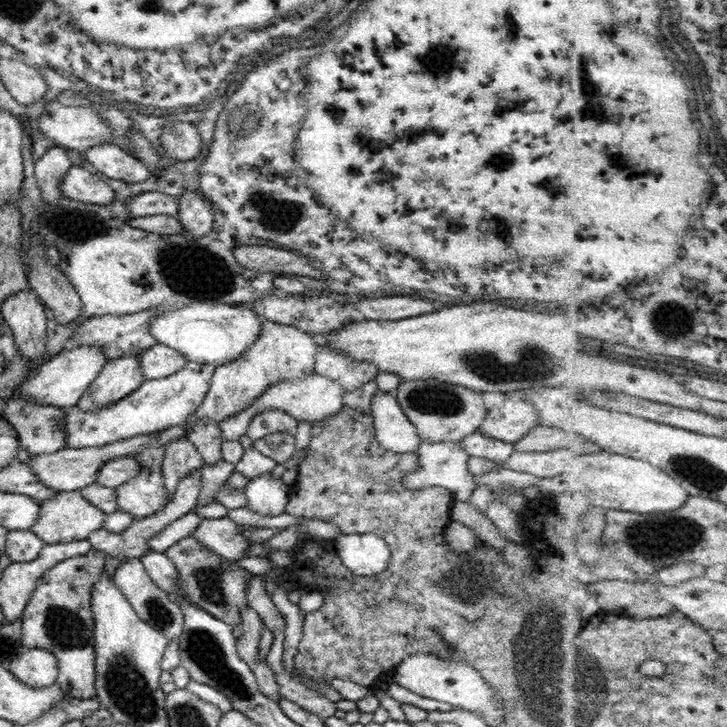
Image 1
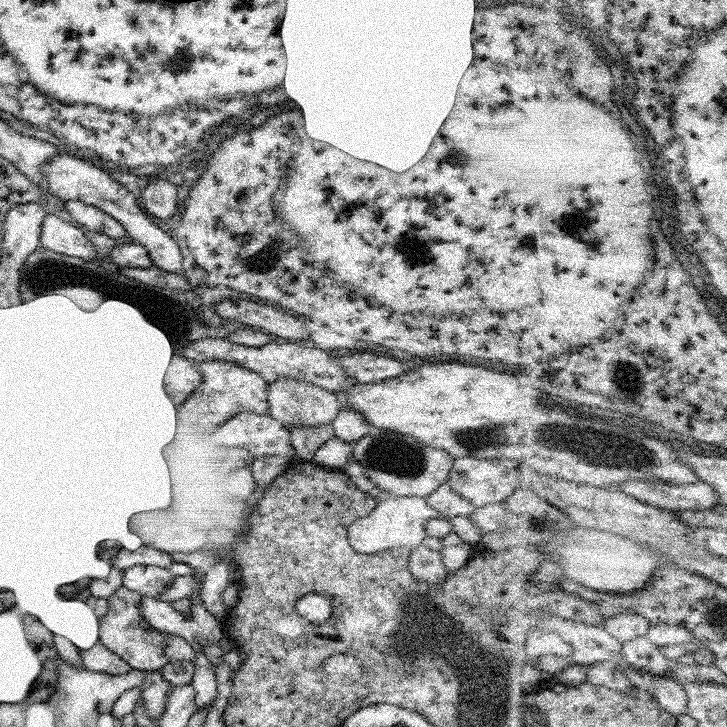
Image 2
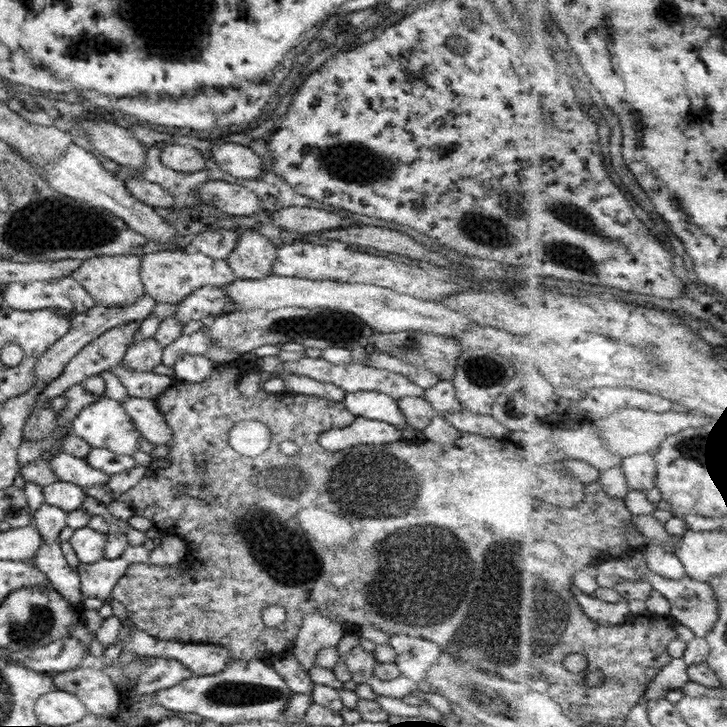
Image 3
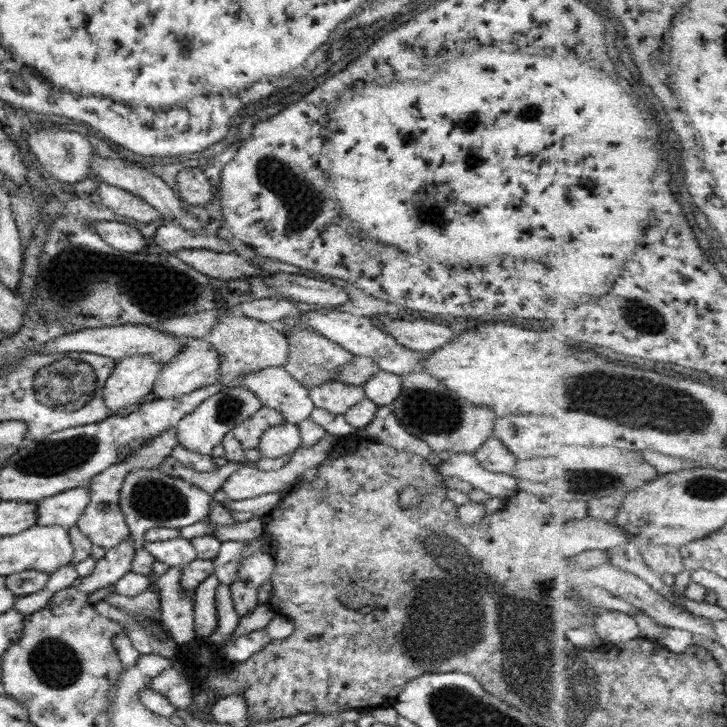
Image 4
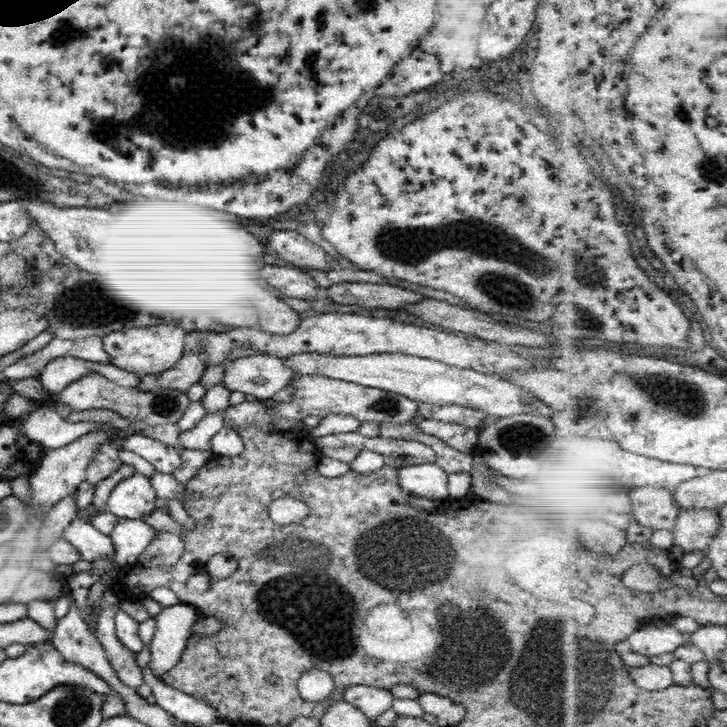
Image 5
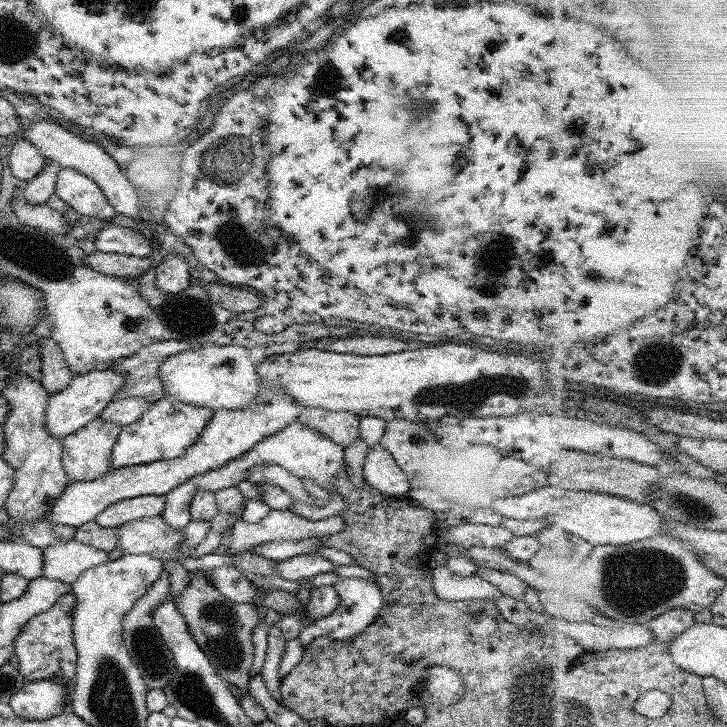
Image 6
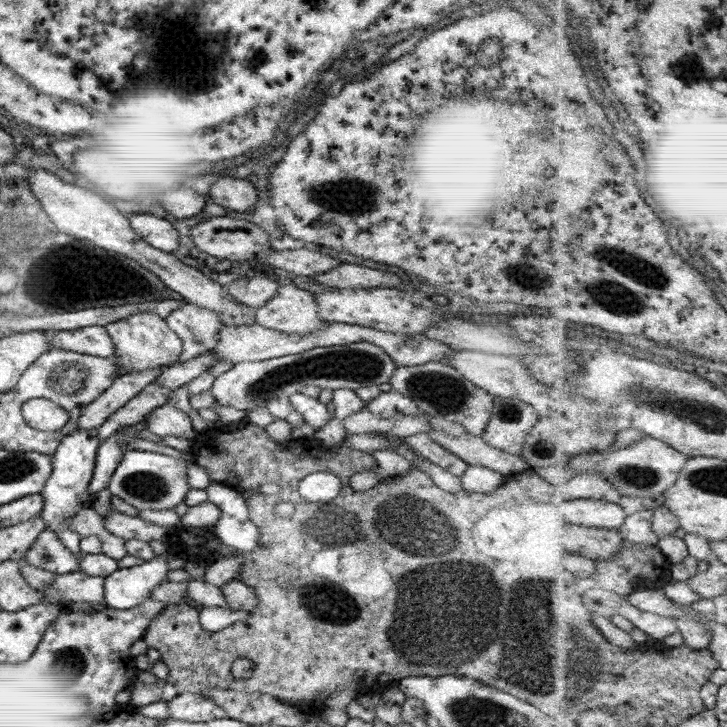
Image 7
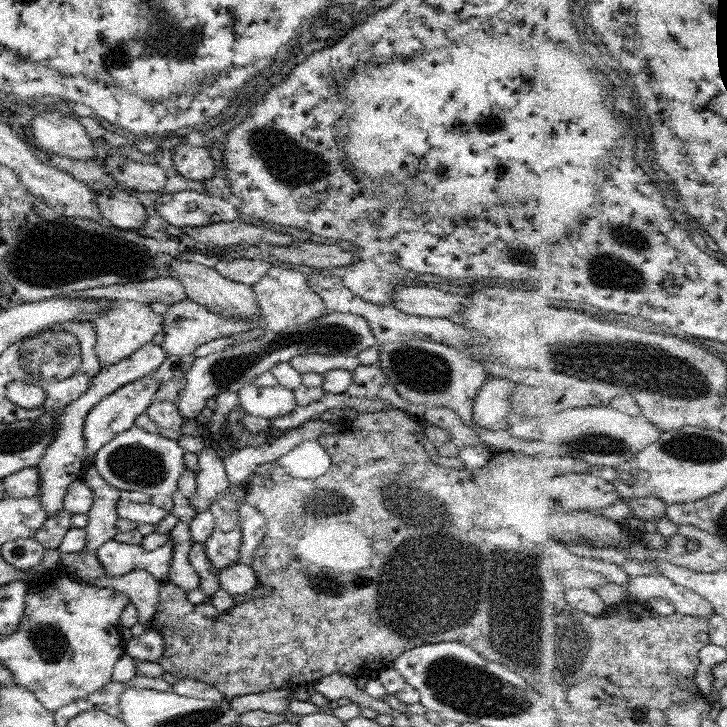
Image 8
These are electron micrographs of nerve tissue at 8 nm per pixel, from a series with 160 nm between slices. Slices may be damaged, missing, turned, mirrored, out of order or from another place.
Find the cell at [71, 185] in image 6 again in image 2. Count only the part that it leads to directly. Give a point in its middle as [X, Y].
[90, 219]

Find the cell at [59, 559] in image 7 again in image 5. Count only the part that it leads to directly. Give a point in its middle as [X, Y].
[36, 586]

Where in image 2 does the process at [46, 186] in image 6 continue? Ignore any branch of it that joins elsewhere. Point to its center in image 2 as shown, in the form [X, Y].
[22, 228]

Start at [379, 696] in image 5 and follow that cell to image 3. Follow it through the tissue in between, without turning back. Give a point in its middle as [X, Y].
[318, 633]

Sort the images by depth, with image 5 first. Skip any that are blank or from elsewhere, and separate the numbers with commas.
5, 3, 7, 8, 4, 2, 1, 6

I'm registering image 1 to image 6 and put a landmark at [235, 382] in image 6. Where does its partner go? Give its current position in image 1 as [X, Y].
[248, 347]

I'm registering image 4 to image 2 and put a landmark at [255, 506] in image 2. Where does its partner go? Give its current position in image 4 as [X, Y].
[290, 482]

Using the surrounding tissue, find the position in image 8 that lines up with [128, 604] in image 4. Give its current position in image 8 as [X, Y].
[116, 577]

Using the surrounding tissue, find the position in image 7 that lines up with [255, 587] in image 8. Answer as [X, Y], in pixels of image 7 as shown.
[267, 616]

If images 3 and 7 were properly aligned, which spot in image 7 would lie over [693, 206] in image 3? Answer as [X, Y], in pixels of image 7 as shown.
[718, 235]

